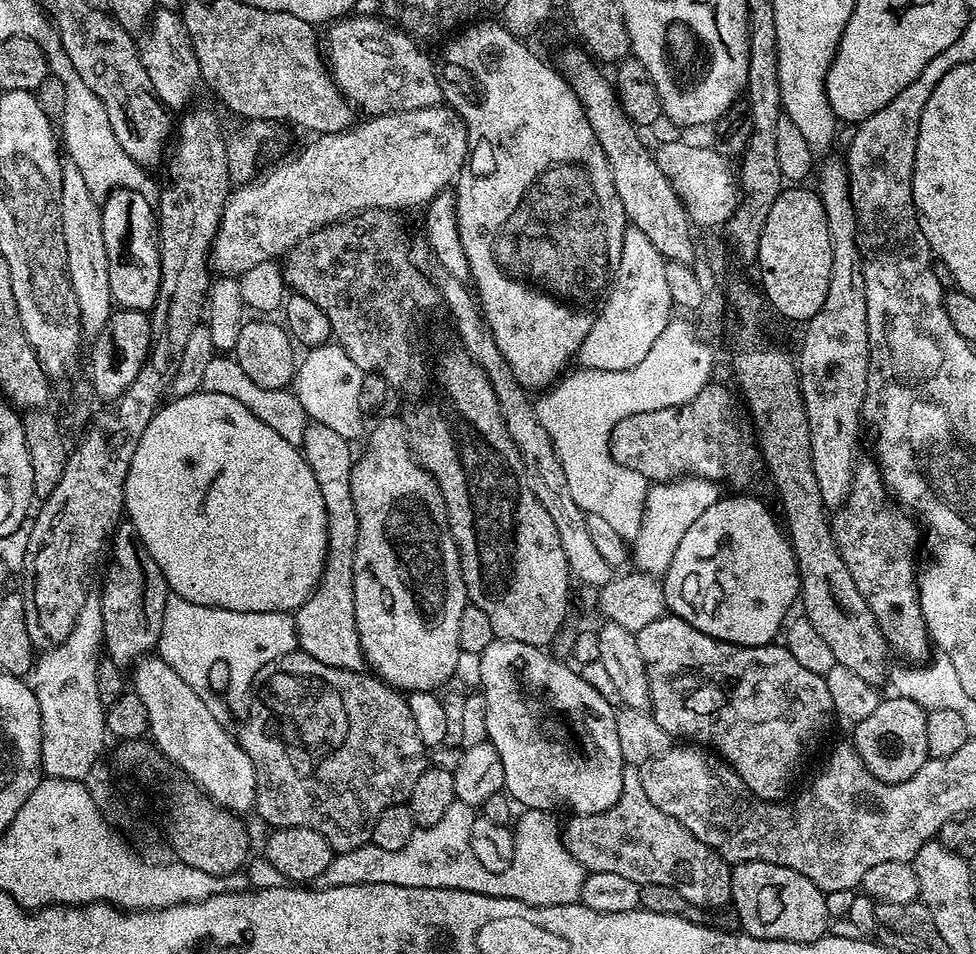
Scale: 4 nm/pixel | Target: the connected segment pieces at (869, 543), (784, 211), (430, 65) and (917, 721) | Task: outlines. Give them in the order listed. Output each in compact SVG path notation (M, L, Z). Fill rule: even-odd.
M872 462L857 463L852 474L852 489L848 500L844 503L844 507L835 509L831 517L832 537L836 539L838 550L846 562L846 570L850 570L854 578L854 586L858 586L862 598L866 598L866 602L872 607L874 618L884 632L885 641L895 653L897 651L908 659L905 661L920 662L929 655L930 637L918 599L918 572L915 567L912 569L917 525L911 515L903 511L895 512L892 508L884 508L884 496L886 497L886 489L883 480L880 479L879 467Z
M788 186L781 191L766 215L755 263L760 263L759 287L767 303L788 320L807 322L826 302L832 273L830 230L819 195L808 186Z
M349 14L327 25L326 63L344 99L353 109L368 112L364 114L369 117L437 107L442 97L433 57L431 60L420 52L421 45L403 28L393 26L384 18L375 20L374 16Z
M895 694L889 697L889 700L888 697L881 699L874 714L855 724L851 729L850 743L862 758L866 770L874 774L874 778L887 784L897 784L906 782L906 778L914 778L914 774L918 774L918 770L922 770L922 766L930 759L926 750L928 712L922 706L918 706L916 700Z

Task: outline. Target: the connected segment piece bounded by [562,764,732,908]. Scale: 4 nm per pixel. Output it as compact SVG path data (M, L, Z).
M625 764L622 770L622 790L618 800L609 809L592 815L573 815L572 821L562 828L562 839L566 850L588 872L605 872L618 874L622 878L630 878L635 884L653 884L654 886L670 886L670 890L678 890L686 902L694 902L694 906L703 908L726 908L732 903L732 868L729 861L720 855L706 842L694 838L682 822L670 818L670 814L662 814L654 802L642 790L640 769L635 764Z

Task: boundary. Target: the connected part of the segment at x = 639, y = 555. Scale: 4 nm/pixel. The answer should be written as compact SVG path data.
M681 476L678 480L649 483L646 506L642 510L642 526L630 544L630 560L647 576L663 577L664 571L674 562L682 537L690 525L720 497L719 485L700 476Z

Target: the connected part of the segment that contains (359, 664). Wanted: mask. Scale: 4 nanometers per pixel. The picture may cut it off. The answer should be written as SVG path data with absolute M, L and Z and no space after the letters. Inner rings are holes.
M315 422L309 423L304 434L302 451L310 470L314 470L314 478L318 482L318 490L322 490L322 503L326 506L326 530L328 531L328 549L324 558L324 569L316 589L306 598L301 608L296 609L296 642L299 651L310 658L318 658L326 666L345 668L351 672L361 671L365 667L364 651L358 638L356 629L356 615L354 614L354 550L358 540L358 514L354 510L354 498L350 494L350 474L354 463L353 445L344 440L334 430Z

